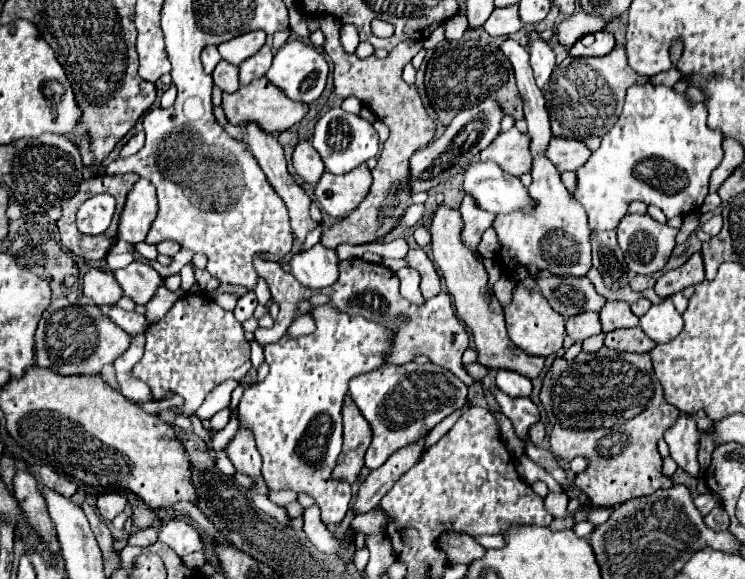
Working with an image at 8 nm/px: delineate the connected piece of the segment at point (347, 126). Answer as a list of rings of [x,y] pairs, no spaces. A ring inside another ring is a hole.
[[[332,108],[316,122],[312,146],[318,150],[328,172],[348,174],[356,166],[364,164],[366,160],[378,154],[378,132],[374,130],[372,124],[366,124],[366,120],[362,120],[360,116],[344,112],[342,108]]]

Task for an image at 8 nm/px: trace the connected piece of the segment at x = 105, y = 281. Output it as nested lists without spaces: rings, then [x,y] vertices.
[[[88,270],[82,278],[82,290],[96,306],[114,306],[122,298],[122,288],[108,270]]]

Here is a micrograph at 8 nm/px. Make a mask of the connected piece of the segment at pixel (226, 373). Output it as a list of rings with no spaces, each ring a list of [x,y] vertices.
[[[184,294],[160,322],[146,330],[146,352],[132,368],[132,376],[146,382],[156,400],[168,388],[180,394],[184,404],[178,410],[190,416],[216,386],[230,378],[242,380],[250,368],[250,344],[234,314],[220,308],[206,294]]]

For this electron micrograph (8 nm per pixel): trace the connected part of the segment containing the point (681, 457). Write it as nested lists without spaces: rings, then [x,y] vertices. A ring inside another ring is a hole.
[[[678,418],[674,428],[670,428],[670,432],[666,432],[664,440],[670,446],[670,458],[674,458],[678,467],[695,478],[699,477],[701,469],[696,450],[698,450],[700,432],[696,428],[696,422],[690,418]]]

